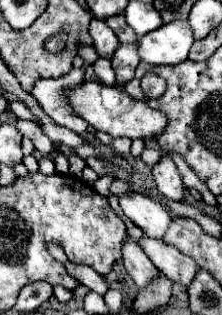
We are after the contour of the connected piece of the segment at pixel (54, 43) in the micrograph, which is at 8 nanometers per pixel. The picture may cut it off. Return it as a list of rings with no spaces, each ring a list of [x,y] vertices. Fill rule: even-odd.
[[[60,31],[57,35],[49,38],[45,42],[45,48],[51,53],[62,54],[66,49],[66,44],[63,37],[65,36],[64,31]]]

